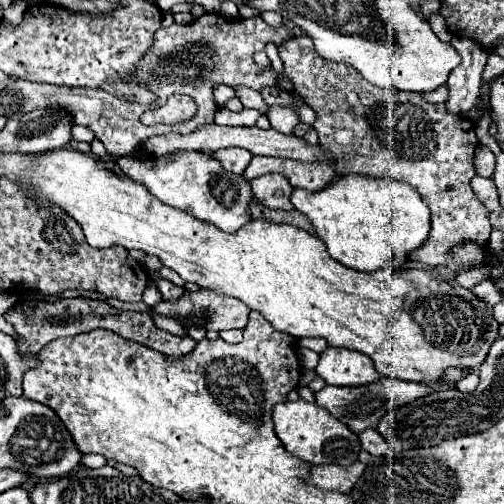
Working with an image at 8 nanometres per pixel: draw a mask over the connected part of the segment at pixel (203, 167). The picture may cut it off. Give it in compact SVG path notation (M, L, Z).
M186 151L170 153L170 157L164 159L120 157L118 165L130 179L144 185L156 199L182 209L202 221L208 221L226 233L234 233L250 221L250 203L254 201L250 183L240 175L226 173L212 155Z

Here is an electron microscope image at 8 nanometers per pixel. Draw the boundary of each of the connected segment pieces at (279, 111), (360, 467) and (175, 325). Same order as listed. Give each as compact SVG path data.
M270 107L266 117L276 131L286 135L292 135L292 129L298 125L298 115L290 107Z
M356 461L354 465L340 467L340 465L314 465L310 481L318 485L320 489L328 491L340 491L340 493L350 493L358 481L358 477L364 473L366 465Z
M154 315L152 317L154 319L154 323L160 327L160 329L164 329L164 331L168 331L168 333L176 333L176 335L186 335L184 333L184 329L180 327L180 323L176 321L176 319L172 319L172 317L164 317L164 315Z

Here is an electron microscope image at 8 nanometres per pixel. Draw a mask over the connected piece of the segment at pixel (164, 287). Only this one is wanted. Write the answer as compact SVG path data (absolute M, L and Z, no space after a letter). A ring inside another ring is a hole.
M158 277L158 279L156 279L156 285L158 285L158 289L160 289L160 293L162 293L164 301L178 299L178 297L184 293L184 287L178 287L178 285L174 285L172 281L162 279L162 277Z

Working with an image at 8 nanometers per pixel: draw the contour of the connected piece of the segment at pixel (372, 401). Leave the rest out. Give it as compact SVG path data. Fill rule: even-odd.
M380 379L374 385L364 385L358 389L338 389L338 387L330 387L326 385L322 391L314 393L316 397L316 405L326 409L330 415L338 417L338 421L342 421L350 431L354 431L356 435L362 433L368 427L378 425L378 421L394 407L398 405L406 405L418 397L424 397L426 393L432 393L432 389L426 389L426 385L414 385L410 381L396 381L396 379Z

